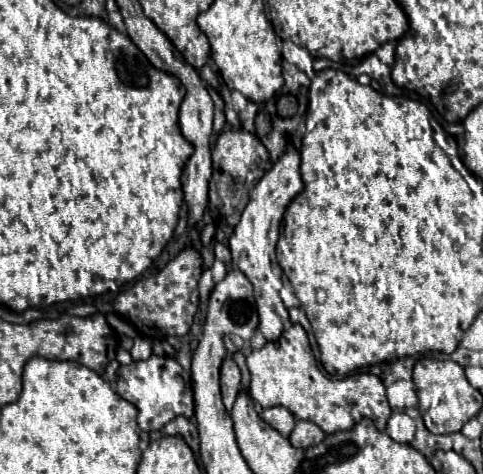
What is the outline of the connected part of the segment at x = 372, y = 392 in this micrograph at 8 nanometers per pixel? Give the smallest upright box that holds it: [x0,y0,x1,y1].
[247,325,391,433]

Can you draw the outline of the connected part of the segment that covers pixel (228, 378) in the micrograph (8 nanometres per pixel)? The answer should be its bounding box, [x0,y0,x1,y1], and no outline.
[221,357,241,413]

